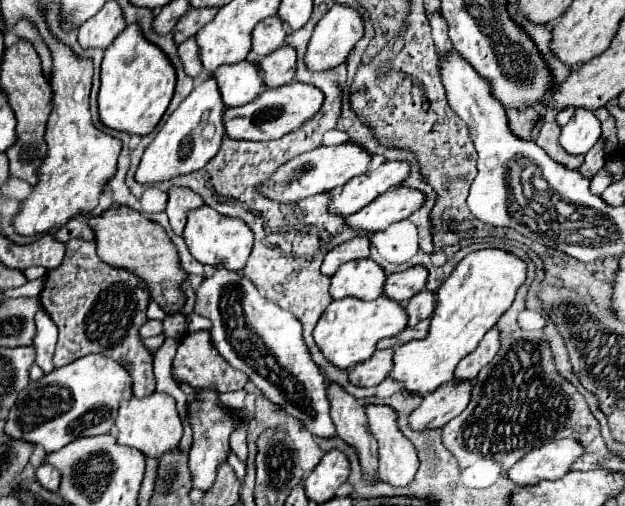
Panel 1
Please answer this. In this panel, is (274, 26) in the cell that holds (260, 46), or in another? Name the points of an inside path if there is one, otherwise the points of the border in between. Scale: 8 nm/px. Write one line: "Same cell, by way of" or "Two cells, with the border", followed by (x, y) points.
Same cell, by way of (271, 39)

